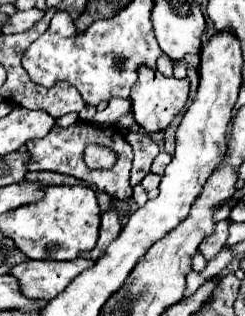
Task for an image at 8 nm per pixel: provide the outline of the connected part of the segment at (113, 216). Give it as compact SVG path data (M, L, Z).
M112 197L112 199L110 199L110 209L102 215L100 239L98 239L96 247L94 247L88 255L84 255L84 257L88 257L88 259L98 259L98 257L106 251L108 243L110 243L110 241L120 233L122 223L120 223L120 209L116 209L116 203L118 203L118 199L116 199L116 197Z

